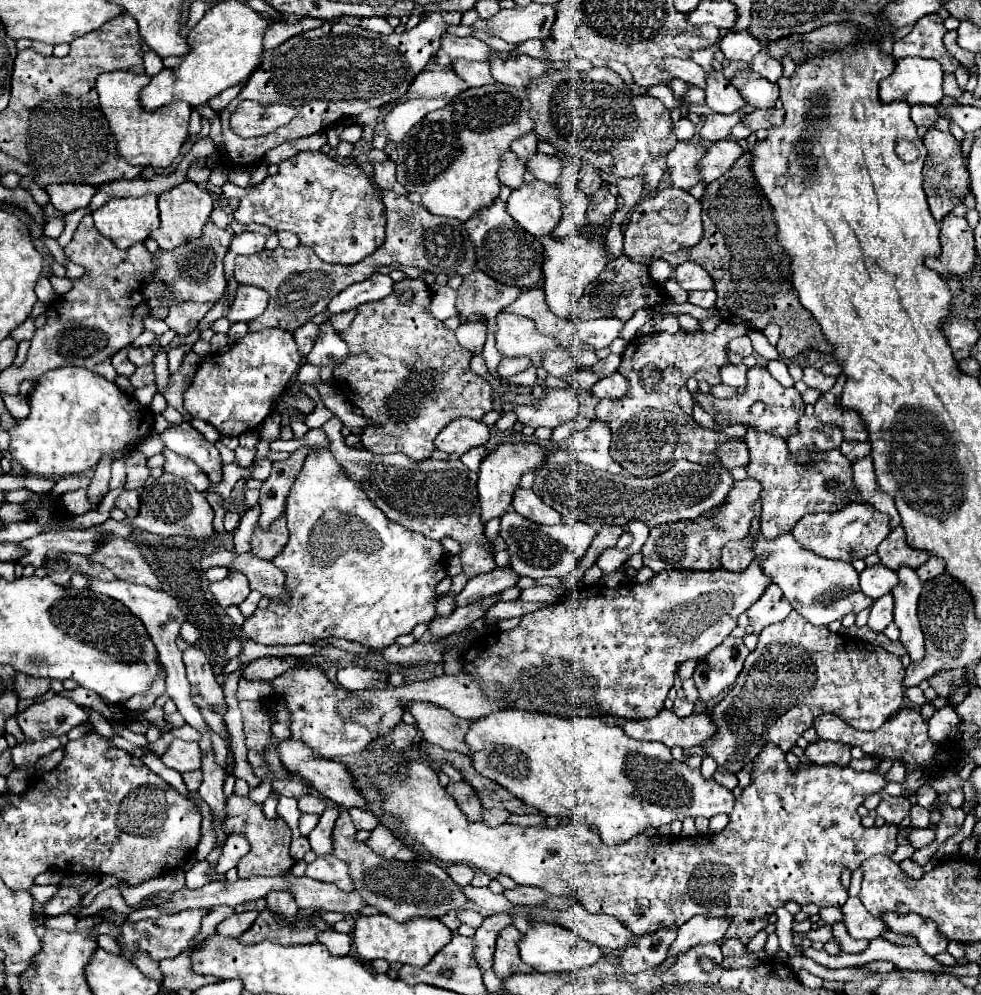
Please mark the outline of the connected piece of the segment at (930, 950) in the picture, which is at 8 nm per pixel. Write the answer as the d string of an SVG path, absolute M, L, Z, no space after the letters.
M895 912L883 914L887 926L897 934L913 934L919 942L919 946L929 954L937 956L947 950L947 938L931 924L931 920L923 920L921 916L895 916Z

